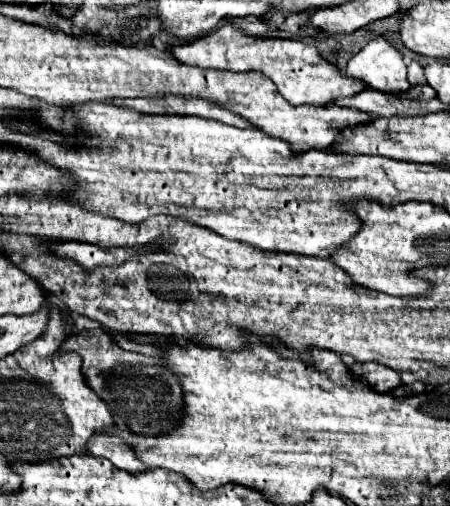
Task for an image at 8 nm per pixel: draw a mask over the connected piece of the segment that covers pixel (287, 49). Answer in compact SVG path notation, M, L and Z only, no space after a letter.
M225 25L203 37L197 37L193 43L175 45L167 49L181 63L215 67L229 71L259 71L267 75L279 89L279 93L291 105L327 105L339 97L357 95L365 85L357 79L343 77L335 65L325 61L315 45L293 41L293 39L273 39L273 37L251 37L243 31Z

